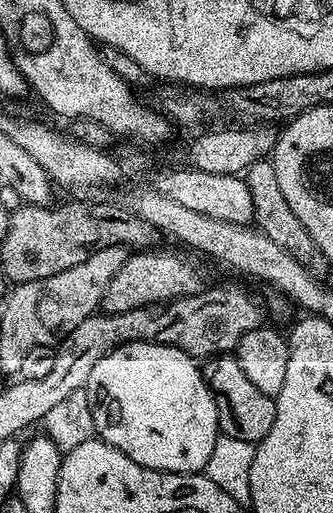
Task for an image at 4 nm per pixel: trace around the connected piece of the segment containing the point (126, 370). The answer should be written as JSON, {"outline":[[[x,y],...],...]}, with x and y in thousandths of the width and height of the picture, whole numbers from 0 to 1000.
{"outline":[[[432,667],[363,671],[354,678],[333,678],[318,694],[297,698],[297,706],[285,706],[285,713],[273,713],[273,729],[261,737],[252,760],[261,768],[261,784],[273,791],[273,815],[288,848],[336,873],[354,873],[360,881],[381,885],[381,893],[417,901],[417,908],[480,920],[565,920],[571,924],[601,922],[622,908],[622,893],[634,893],[634,875],[646,871],[658,848],[652,801],[634,760],[616,750],[616,741],[604,733],[595,704],[550,682],[517,678],[498,671],[441,671]]]}

